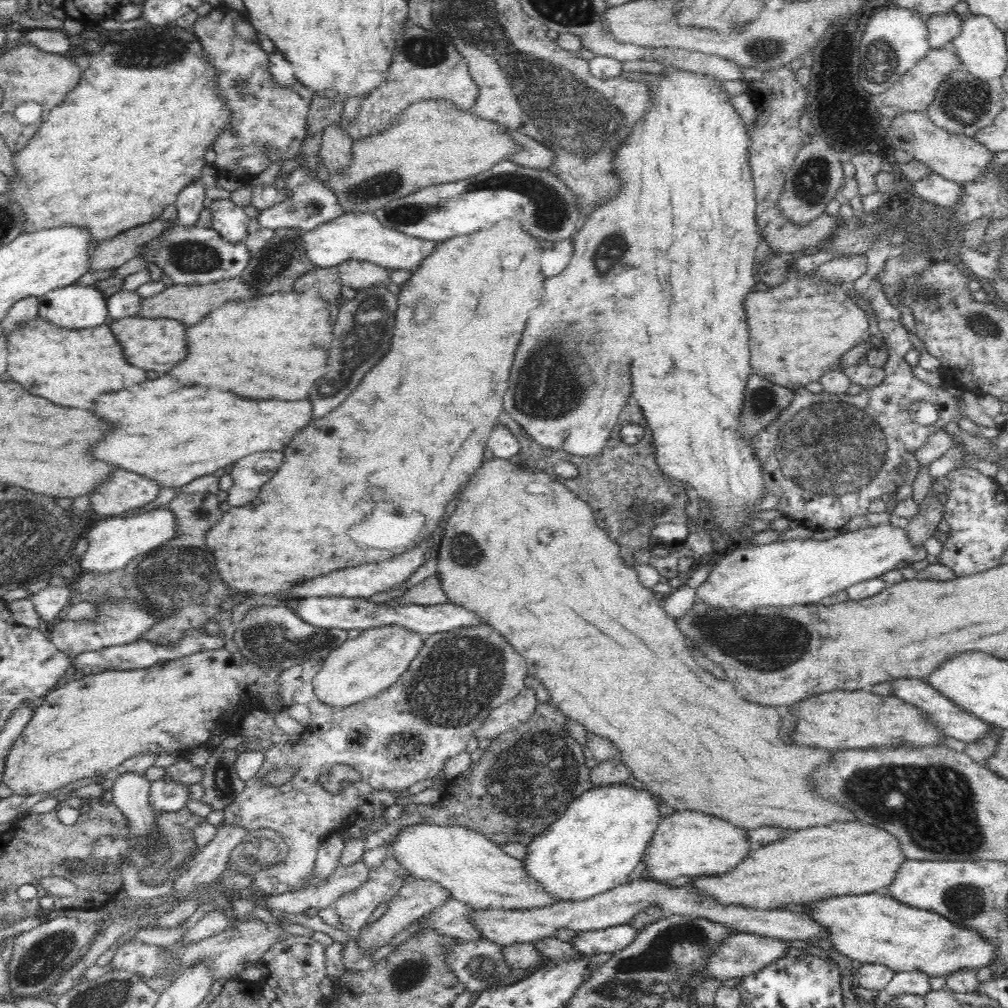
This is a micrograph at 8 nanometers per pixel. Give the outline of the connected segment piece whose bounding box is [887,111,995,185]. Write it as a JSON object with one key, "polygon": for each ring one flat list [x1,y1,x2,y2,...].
{"polygon":[[925,111,904,112,892,118,887,128,888,143,895,149,910,153,915,160,926,164,933,173,966,185,975,182,986,175,995,154,988,151,980,142,974,141,967,135,956,135,936,126,926,115]]}

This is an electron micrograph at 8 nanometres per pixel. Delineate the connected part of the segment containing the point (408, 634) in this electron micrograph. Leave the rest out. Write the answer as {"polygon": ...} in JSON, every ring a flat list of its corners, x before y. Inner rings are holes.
{"polygon":[[396,624,370,628,361,633,357,638,346,640,342,646,330,652,320,672,313,679,315,694,323,704,333,708,346,708,350,704,358,704,366,698,382,694,400,675,407,672,425,644,420,634]]}

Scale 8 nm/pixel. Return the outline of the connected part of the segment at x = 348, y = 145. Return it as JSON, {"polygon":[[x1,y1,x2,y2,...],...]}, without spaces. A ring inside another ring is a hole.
{"polygon":[[330,123,322,133,320,157,330,175,344,172,352,164,353,139,344,130,342,123]]}

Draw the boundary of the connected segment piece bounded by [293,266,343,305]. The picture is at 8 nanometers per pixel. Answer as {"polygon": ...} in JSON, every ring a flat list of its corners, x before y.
{"polygon":[[337,266,329,268,316,267,311,272,300,276,296,280,293,290,300,293,305,289,316,289,320,297,331,305,341,297,340,290,342,286,343,283]]}

